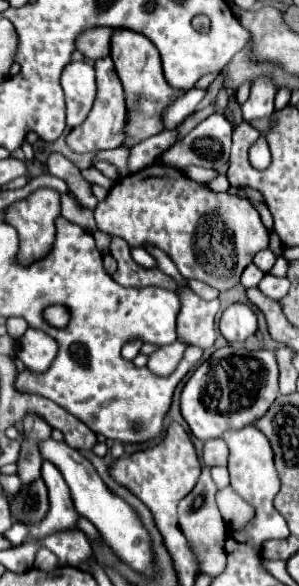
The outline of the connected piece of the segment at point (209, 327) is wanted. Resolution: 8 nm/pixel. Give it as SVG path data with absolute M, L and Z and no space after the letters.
M187 286L177 290L181 298L181 312L177 316L177 334L185 344L211 348L216 340L215 317L220 311L219 300L205 302Z

